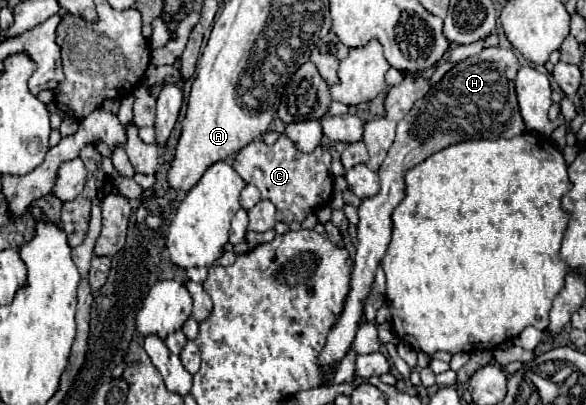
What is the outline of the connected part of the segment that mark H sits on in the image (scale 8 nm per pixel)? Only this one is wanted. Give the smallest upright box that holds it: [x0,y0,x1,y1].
[318,47,524,383]

